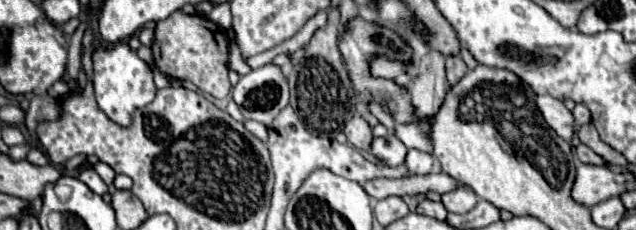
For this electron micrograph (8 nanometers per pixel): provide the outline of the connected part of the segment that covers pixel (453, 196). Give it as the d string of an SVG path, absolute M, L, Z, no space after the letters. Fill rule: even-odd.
M462 185L462 189L454 189L454 193L444 193L442 203L448 213L468 213L476 205L476 195L470 187Z

